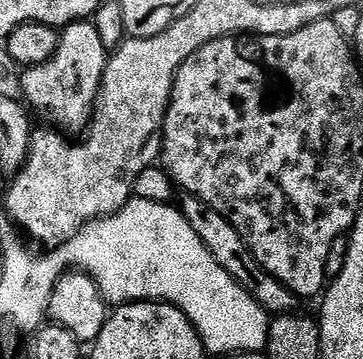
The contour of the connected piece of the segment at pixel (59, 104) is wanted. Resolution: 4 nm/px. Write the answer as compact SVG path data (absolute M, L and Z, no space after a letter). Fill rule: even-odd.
M95 23L69 24L60 32L60 45L46 62L33 68L23 69L21 78L23 99L33 113L41 116L45 125L58 132L87 133L104 85L104 72L108 69L110 50L102 42ZM36 111L36 112L35 112Z

